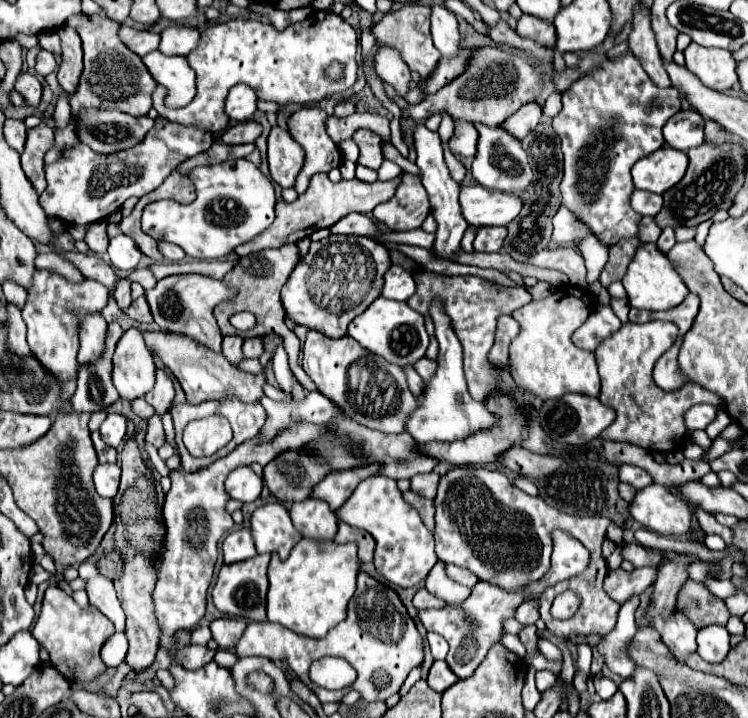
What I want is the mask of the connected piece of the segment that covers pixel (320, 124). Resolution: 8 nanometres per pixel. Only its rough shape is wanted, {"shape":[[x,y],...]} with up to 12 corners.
{"shape":[[304,107],[288,131],[304,149],[294,189],[314,173],[340,167],[338,145],[326,133],[326,111]]}

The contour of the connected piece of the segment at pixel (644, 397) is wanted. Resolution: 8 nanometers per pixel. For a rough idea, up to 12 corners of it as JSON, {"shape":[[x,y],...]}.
{"shape":[[670,321],[626,323],[596,349],[608,441],[674,452],[684,413],[722,397],[658,389],[652,367],[678,337]]}

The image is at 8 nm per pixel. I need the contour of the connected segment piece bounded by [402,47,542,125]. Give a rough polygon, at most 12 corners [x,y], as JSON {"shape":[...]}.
{"shape":[[476,47],[458,79],[416,105],[500,125],[538,101],[542,81],[518,51]]}

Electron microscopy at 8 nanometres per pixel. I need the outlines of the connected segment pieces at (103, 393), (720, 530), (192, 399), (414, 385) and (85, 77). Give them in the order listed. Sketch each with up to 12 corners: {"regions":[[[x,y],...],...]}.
{"regions":[[[110,323],[102,357],[80,367],[74,411],[94,413],[120,399],[112,353],[124,331]],[[696,511],[698,523],[706,533],[722,535],[728,547],[732,531],[720,525],[712,515]],[[144,331],[146,347],[176,375],[188,403],[264,397],[222,353],[176,333]],[[406,365],[410,391],[422,397],[424,381],[414,367]],[[72,15],[84,73],[80,107],[134,117],[152,107],[156,81],[122,45],[118,23]]]}

